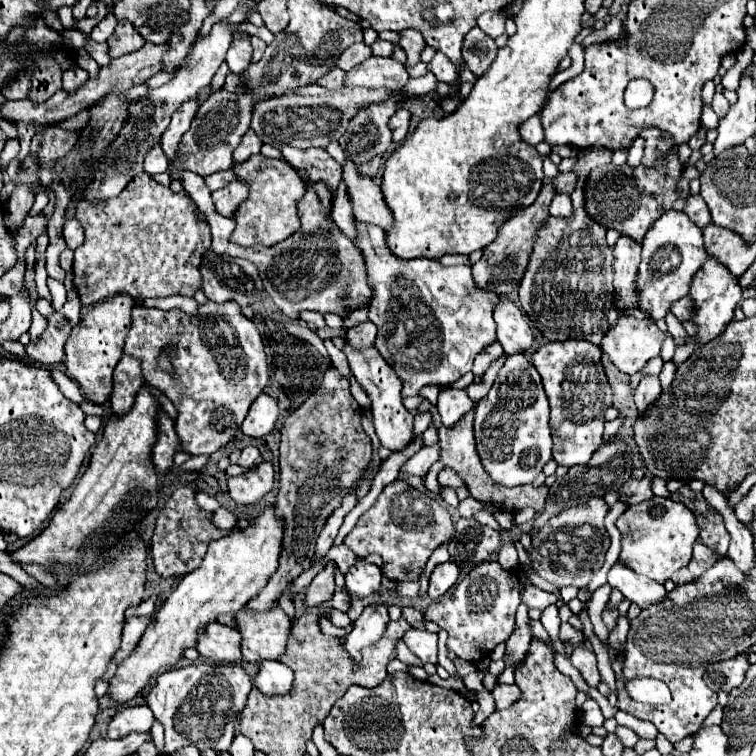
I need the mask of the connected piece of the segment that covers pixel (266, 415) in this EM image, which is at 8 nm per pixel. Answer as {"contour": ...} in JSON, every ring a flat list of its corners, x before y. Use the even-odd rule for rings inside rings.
{"contour":[[262,393,252,403,252,407,242,423,242,433,250,435,250,437,264,437,274,429,276,421,278,421,278,403,276,403,276,399]]}

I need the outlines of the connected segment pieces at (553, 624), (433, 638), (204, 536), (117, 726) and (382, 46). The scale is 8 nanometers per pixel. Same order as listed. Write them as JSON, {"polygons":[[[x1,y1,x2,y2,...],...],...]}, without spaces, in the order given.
{"polygons":[[[554,605,554,607,546,607,546,609,544,609,544,613,542,613,540,623,542,623,542,625,544,625,544,629,550,633,552,641,554,641,554,647,564,655,564,645,562,645,562,641,560,641,560,637,558,637,558,629,560,629,558,607,556,607,556,605]],[[410,629,404,633,404,643,408,649,418,655,424,663,436,663,438,655,438,635,424,629]],[[176,489,156,519,156,529,152,537,152,561,154,571,164,579,182,577,194,571,198,567,198,555,206,553,210,541,220,539,240,527,236,523,232,529,218,529,212,523,212,513,200,509,194,495,196,495,194,489]],[[138,705,138,707,126,707,120,709,114,719,108,723,108,737,110,739,120,739,122,735,128,733,146,733,150,731,154,723,154,715,146,705]],[[376,39,376,43,370,49,372,49,372,55,380,55,380,57,392,57,392,53,394,53,394,45,390,41,382,41,382,39]]]}

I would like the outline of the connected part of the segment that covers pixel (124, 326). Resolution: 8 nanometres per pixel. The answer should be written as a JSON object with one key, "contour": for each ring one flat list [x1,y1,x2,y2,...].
{"contour":[[124,293,108,295,106,299,84,307,80,315,80,323,74,325,70,337,64,345,64,367,68,377,74,377,82,395,96,403,104,405,112,391,112,371,116,363,122,359,124,349,122,343,126,339,126,331,130,329,130,311,134,307,134,299]]}

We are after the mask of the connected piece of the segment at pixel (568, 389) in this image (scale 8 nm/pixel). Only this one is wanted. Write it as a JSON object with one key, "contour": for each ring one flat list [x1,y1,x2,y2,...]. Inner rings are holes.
{"contour":[[582,339,544,343,532,355,532,363,542,377,550,401,550,427,554,439,552,455,558,465,584,465,602,445,604,413,612,405,612,389,600,357,602,349]]}

